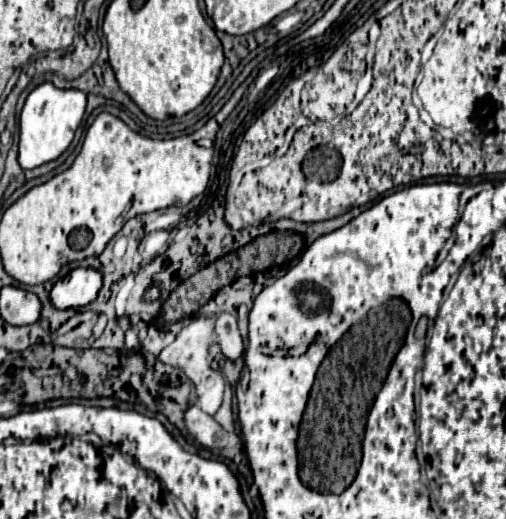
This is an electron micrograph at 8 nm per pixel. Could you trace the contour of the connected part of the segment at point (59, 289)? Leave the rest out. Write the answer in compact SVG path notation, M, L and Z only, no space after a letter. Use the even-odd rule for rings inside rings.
M75 268L51 290L51 302L59 310L79 308L93 302L103 286L103 276L95 268Z

